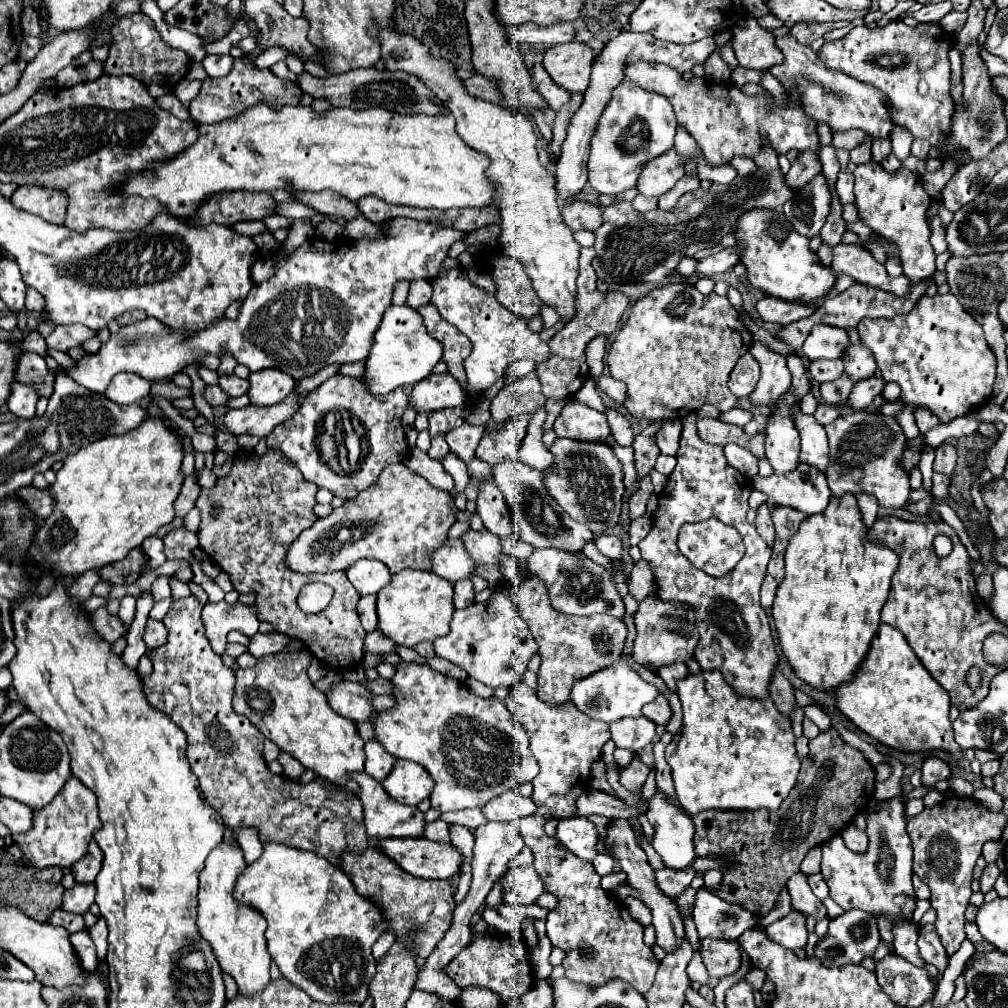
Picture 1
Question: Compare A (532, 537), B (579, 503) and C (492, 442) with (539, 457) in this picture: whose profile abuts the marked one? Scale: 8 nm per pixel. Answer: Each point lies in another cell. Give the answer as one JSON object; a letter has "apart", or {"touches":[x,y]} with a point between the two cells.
{"A":{"touches":[529,465]},"B":{"touches":[553,458]},"C":{"touches":[525,436]}}

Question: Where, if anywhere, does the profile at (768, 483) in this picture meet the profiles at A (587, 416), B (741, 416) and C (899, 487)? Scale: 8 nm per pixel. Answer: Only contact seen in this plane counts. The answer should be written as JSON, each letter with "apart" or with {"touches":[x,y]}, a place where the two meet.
{"A":"apart","B":"apart","C":{"touches":[827,484]}}

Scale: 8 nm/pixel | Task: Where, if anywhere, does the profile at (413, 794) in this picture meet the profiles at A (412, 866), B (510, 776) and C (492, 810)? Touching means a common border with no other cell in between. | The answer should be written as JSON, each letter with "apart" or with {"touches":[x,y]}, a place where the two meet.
{"A":"apart","B":{"touches":[423,768]},"C":"apart"}

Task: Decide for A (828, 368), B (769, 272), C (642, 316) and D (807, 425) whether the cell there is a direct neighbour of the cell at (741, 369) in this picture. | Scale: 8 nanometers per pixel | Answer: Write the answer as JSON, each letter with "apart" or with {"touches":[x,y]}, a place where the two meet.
{"A":"apart","B":"apart","C":{"touches":[731,371]},"D":"apart"}

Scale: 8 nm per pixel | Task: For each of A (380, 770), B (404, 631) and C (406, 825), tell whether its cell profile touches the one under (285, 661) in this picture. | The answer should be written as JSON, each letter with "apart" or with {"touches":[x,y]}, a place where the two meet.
{"A":{"touches":[365,757]},"B":"apart","C":{"touches":[354,780]}}

